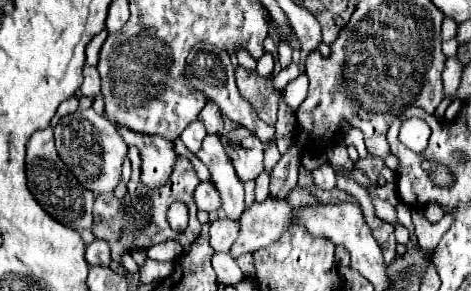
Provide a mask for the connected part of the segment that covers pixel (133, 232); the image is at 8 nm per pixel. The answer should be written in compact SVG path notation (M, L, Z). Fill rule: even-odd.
M135 146L129 148L129 158L131 158L131 178L127 184L127 196L123 200L119 200L111 194L97 194L95 206L93 206L95 218L93 218L93 226L91 226L93 236L99 240L105 240L111 246L111 260L117 262L119 266L121 266L121 256L125 252L139 250L139 248L145 250L145 248L151 248L151 246L165 242L165 240L179 240L179 244L185 246L185 244L195 242L201 234L201 222L195 216L197 208L193 202L193 192L199 184L199 178L197 178L193 164L183 156L177 158L169 180L161 188L149 190L141 184L141 178L139 178L141 176L141 158L139 158L139 150L135 150ZM173 202L185 202L189 206L189 226L181 234L173 232L167 224L167 218L165 218L167 208Z

